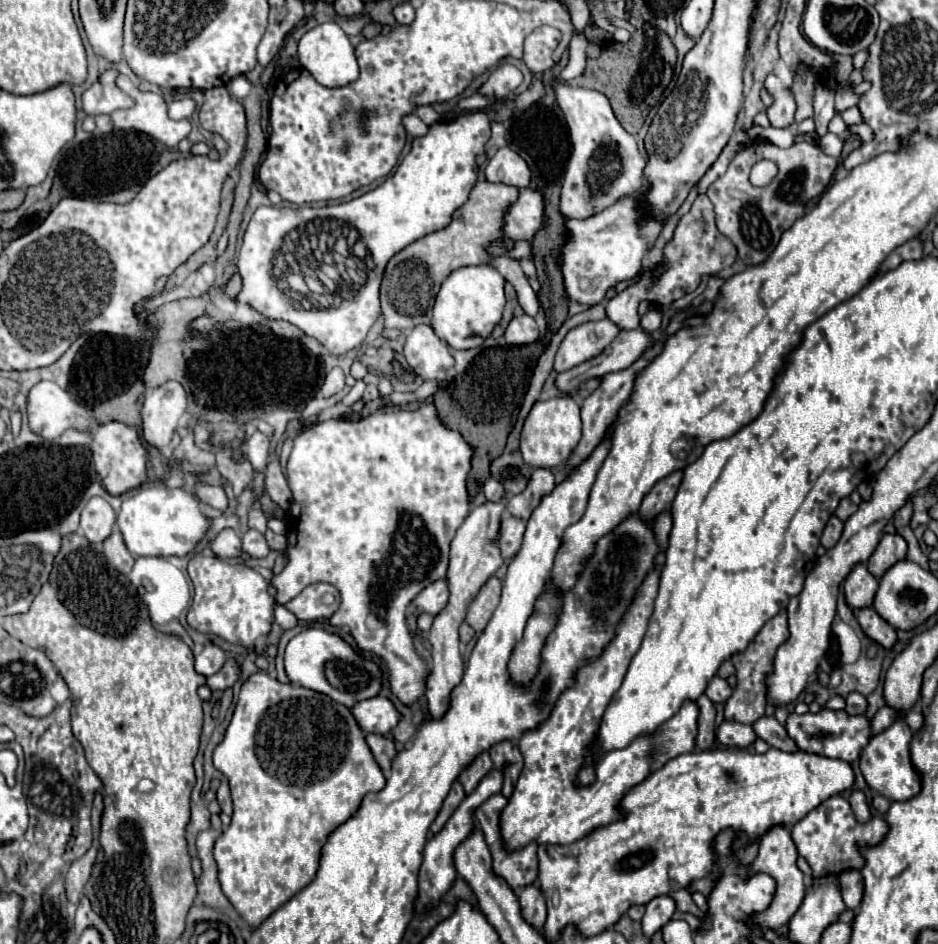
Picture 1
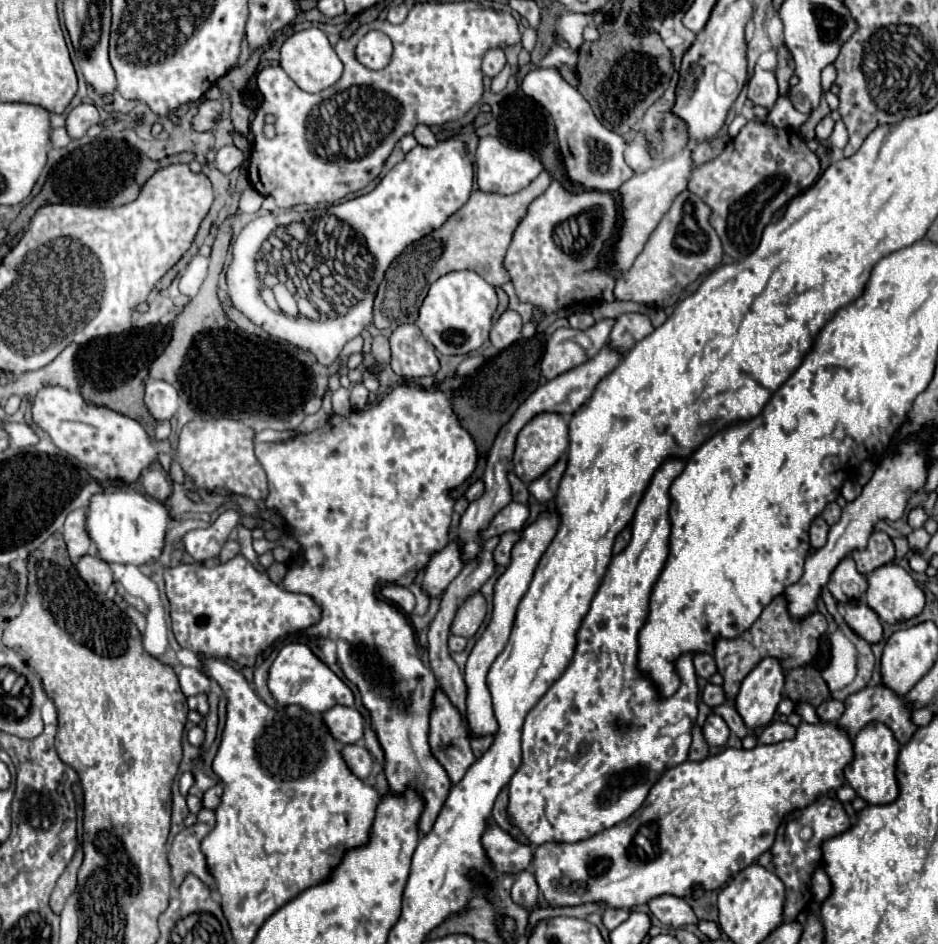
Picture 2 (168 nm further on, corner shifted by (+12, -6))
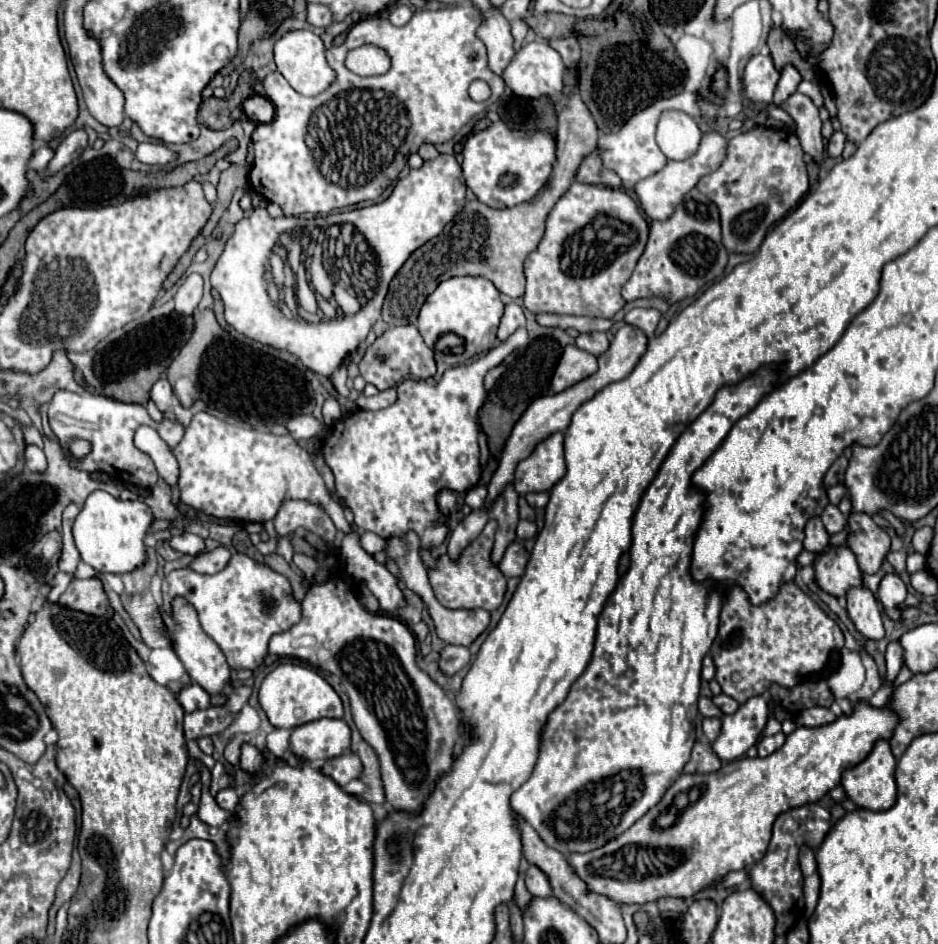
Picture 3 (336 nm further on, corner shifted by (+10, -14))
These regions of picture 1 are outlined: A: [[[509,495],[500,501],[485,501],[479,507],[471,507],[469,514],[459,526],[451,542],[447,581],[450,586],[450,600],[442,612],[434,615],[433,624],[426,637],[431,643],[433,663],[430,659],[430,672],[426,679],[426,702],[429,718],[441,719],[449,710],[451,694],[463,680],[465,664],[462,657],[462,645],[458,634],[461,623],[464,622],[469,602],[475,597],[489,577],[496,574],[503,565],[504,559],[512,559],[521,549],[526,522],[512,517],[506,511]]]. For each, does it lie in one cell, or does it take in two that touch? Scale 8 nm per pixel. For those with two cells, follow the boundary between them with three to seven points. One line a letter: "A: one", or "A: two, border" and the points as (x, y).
A: two, border (505, 509), (501, 515), (497, 539), (500, 554), (504, 558)

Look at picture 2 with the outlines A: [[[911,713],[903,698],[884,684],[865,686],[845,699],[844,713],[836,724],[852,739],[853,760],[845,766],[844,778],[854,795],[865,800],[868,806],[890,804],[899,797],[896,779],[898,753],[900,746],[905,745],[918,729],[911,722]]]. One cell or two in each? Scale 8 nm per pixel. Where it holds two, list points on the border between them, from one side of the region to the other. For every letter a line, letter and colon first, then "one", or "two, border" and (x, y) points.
A: two, border (853, 739), (869, 722), (877, 720), (883, 722), (892, 731), (894, 738), (900, 745)

